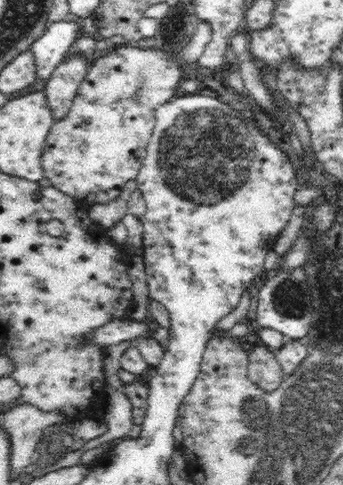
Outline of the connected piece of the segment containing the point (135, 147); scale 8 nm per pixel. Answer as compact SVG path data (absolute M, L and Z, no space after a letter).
M199 20L191 42L173 57L167 51L125 44L98 54L90 62L70 110L60 120L54 120L46 137L41 155L45 179L55 189L87 205L117 199L122 187L136 179L141 169L156 109L179 95L183 65L198 59L211 34L211 26Z

